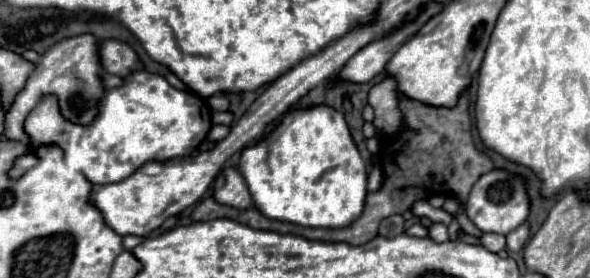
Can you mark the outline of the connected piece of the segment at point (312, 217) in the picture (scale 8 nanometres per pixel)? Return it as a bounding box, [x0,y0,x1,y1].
[239,106,365,230]

